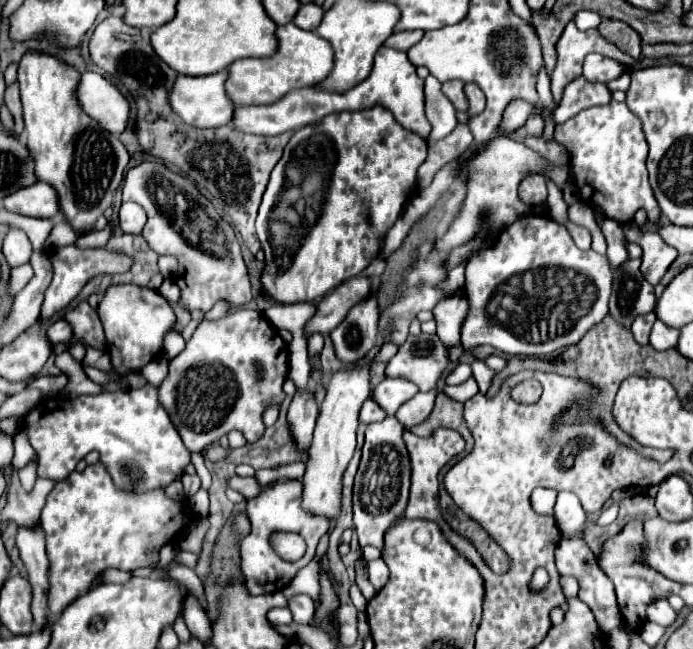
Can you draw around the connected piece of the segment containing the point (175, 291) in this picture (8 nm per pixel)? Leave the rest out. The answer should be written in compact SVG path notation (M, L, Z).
M163 282L161 288L159 288L159 292L161 292L167 300L171 300L171 302L179 302L179 298L181 298L179 286L173 284L173 282Z

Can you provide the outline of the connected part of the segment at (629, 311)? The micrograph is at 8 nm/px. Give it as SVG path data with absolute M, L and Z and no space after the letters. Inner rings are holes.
M627 260L621 268L613 270L613 292L609 300L609 314L623 328L631 328L635 316L647 314L655 306L655 290L647 284L641 272L641 260Z

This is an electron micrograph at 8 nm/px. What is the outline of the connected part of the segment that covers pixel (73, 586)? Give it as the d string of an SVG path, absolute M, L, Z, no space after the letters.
M103 464L87 466L83 472L71 472L63 482L55 484L41 510L41 524L47 534L51 614L59 618L65 606L71 604L79 592L85 592L93 578L107 568L137 570L157 566L159 548L175 538L187 518L193 518L193 512L165 498L163 490L141 496L119 492L111 484L111 476L107 476Z

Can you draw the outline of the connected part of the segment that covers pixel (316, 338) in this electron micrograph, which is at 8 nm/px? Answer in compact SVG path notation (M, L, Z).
M313 334L309 337L307 343L309 357L319 356L324 345L324 337L321 334Z

